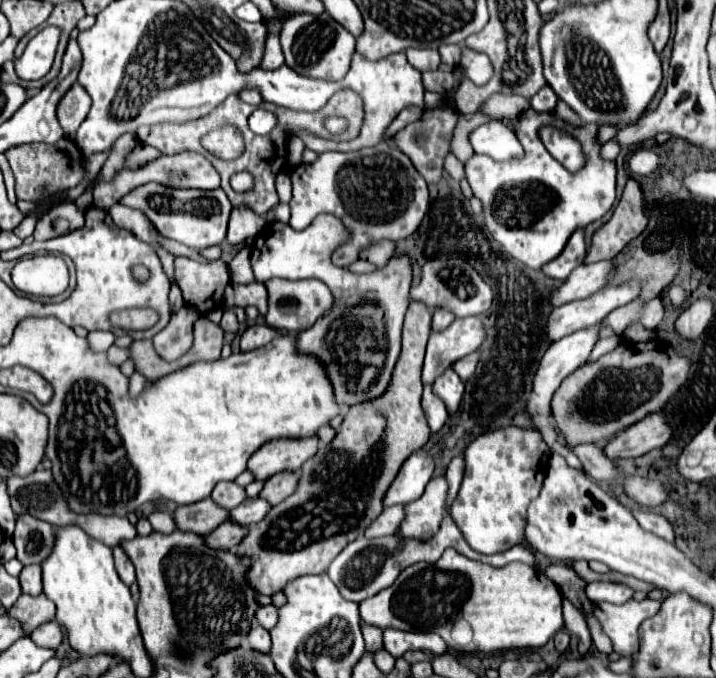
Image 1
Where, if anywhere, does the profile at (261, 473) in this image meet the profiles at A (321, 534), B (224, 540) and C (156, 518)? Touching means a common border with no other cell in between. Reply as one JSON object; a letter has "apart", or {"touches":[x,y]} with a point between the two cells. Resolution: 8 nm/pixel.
{"A":{"touches":[308,458]},"B":"apart","C":"apart"}

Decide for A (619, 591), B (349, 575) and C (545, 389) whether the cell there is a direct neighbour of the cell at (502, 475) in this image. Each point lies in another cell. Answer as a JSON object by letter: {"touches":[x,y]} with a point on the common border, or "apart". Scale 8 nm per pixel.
{"A":"apart","B":{"touches":[474,548]},"C":{"touches":[541,436]}}

